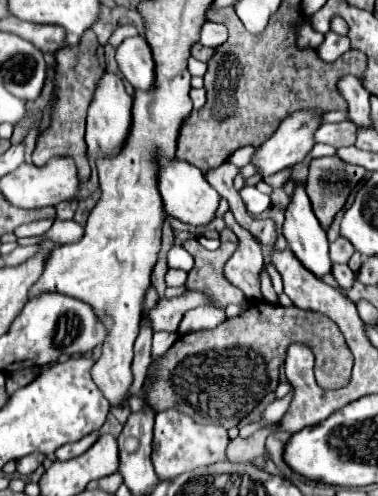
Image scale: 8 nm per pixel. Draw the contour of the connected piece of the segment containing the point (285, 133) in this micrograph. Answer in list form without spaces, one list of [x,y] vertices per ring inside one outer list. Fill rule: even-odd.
[[[292,114],[292,118],[286,118],[278,130],[256,148],[252,164],[258,168],[258,174],[266,178],[302,162],[314,146],[312,134],[320,126],[320,118],[322,114]]]

